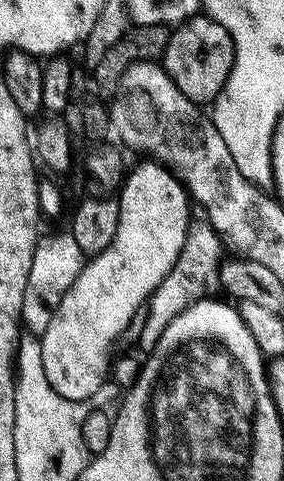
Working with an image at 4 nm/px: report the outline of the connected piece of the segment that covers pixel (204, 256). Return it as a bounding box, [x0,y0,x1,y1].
[137,220,224,343]

